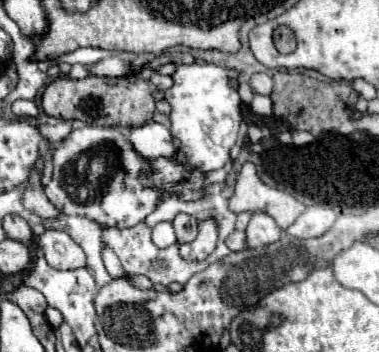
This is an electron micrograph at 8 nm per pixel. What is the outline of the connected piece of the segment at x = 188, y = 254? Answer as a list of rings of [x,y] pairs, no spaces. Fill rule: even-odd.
[[[213,218],[199,222],[199,236],[189,242],[189,244],[181,244],[183,250],[183,258],[187,260],[203,260],[207,258],[217,244],[217,224]]]

